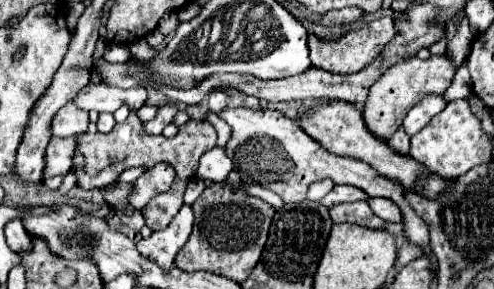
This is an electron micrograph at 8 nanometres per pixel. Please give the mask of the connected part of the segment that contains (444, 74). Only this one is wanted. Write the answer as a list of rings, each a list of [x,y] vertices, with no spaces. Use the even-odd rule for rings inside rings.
[[[442,53],[442,55],[432,55],[428,59],[420,59],[420,57],[410,57],[404,59],[402,63],[390,67],[372,87],[364,105],[364,121],[366,127],[370,127],[370,131],[380,137],[380,139],[390,139],[390,135],[394,135],[394,131],[402,125],[406,113],[426,95],[426,93],[444,93],[446,87],[450,85],[452,77],[456,73],[456,65],[452,63],[452,59]]]

